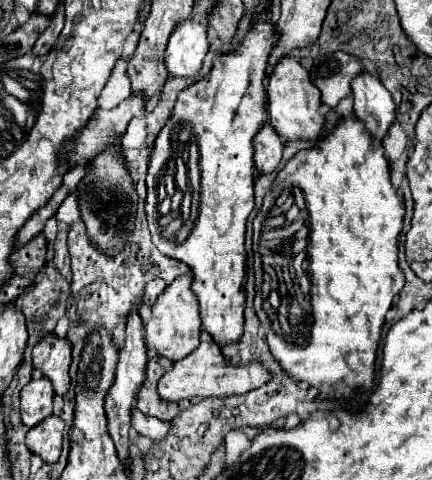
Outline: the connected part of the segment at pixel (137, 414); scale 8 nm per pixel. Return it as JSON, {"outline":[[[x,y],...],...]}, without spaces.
{"outline":[[[133,407],[133,411],[131,411],[131,427],[139,435],[145,435],[145,437],[155,441],[155,439],[163,439],[163,435],[167,435],[169,423],[167,421],[159,421],[155,417],[149,417],[149,415],[143,415],[137,407]]]}

